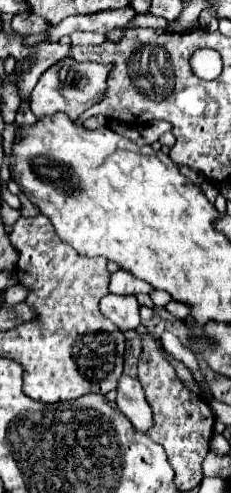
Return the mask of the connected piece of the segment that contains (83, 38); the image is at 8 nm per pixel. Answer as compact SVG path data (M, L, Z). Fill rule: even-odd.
M76 31L70 37L72 37L72 45L102 45L106 41L106 35L92 31Z

